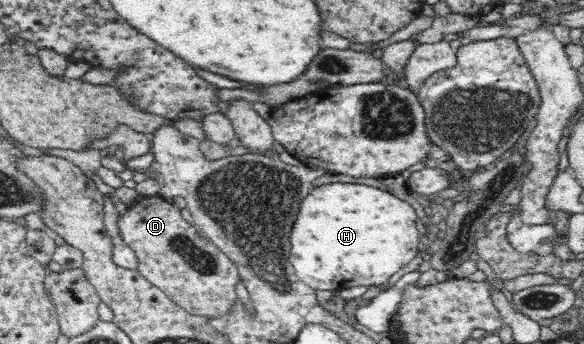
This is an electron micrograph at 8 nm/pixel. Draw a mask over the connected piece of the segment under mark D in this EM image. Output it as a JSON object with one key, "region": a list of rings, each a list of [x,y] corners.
{"region":[[[155,195],[142,197],[134,205],[128,206],[127,210],[126,214],[118,218],[118,230],[121,242],[138,255],[138,266],[135,270],[140,271],[153,286],[162,290],[171,302],[180,305],[190,314],[218,318],[234,308],[234,304],[237,303],[236,285],[241,282],[237,266],[214,243],[200,237],[196,226],[184,220],[181,210],[176,205]]]}

